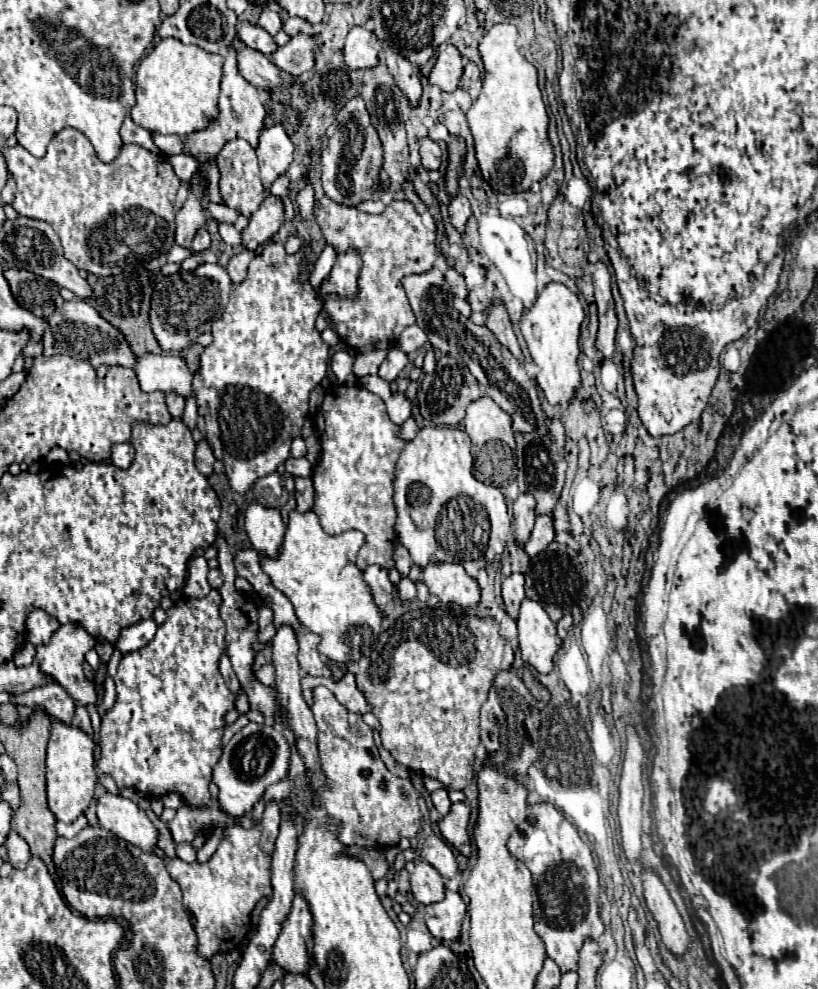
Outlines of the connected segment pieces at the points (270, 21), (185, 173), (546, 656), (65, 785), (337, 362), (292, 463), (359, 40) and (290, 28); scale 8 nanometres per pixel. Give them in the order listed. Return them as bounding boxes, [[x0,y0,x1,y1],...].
[[258,10,282,36],[169,154,198,183],[518,598,558,674],[46,716,98,822],[330,350,356,384],[284,458,312,478],[344,26,380,70],[284,18,316,36]]

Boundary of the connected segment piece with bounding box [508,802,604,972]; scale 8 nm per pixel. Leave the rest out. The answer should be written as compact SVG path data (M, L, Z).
M544 802L528 808L526 820L516 828L516 832L508 840L508 850L532 872L532 882L538 892L538 900L534 902L534 930L542 938L548 958L552 958L562 972L578 970L578 952L582 944L590 938L600 938L604 932L604 922L600 920L598 912L600 884L590 846L578 836L578 830L564 818L564 814L554 808L554 804Z

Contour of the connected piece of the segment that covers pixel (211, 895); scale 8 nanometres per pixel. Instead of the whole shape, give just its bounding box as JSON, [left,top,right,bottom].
[166,824,272,958]

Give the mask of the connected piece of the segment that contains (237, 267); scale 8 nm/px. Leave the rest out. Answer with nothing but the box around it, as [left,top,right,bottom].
[226,250,256,282]

